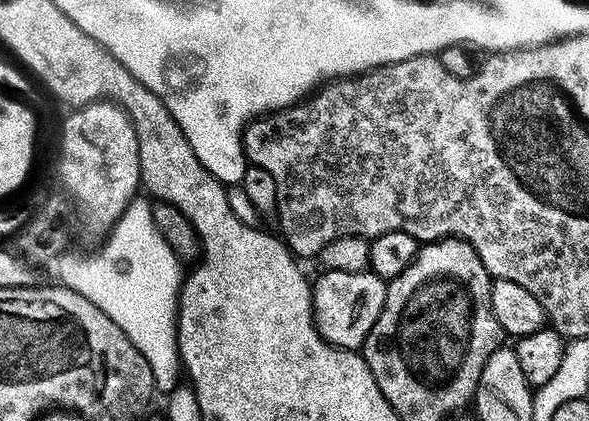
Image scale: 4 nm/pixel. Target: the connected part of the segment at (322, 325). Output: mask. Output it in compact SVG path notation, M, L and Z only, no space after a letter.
M330 270L321 271L319 275L312 284L312 316L316 319L316 329L325 342L335 348L363 349L366 334L370 334L370 326L374 326L374 322L378 322L378 314L382 314L387 283L370 270L358 274Z

